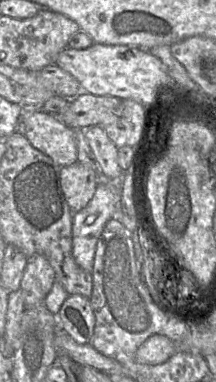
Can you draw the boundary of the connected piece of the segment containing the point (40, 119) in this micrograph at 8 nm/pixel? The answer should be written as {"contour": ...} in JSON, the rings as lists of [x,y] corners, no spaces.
{"contour":[[[25,109],[20,130],[39,151],[61,167],[78,161],[74,130],[41,109]]]}

